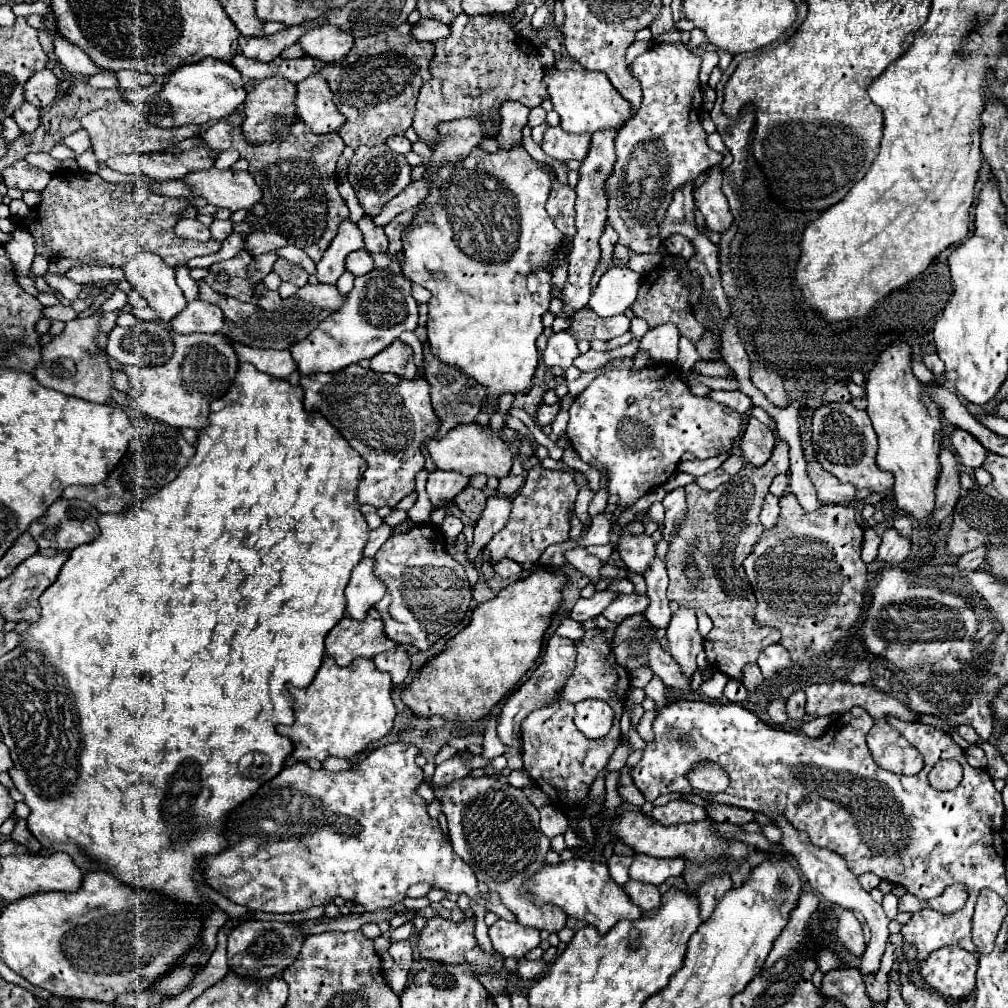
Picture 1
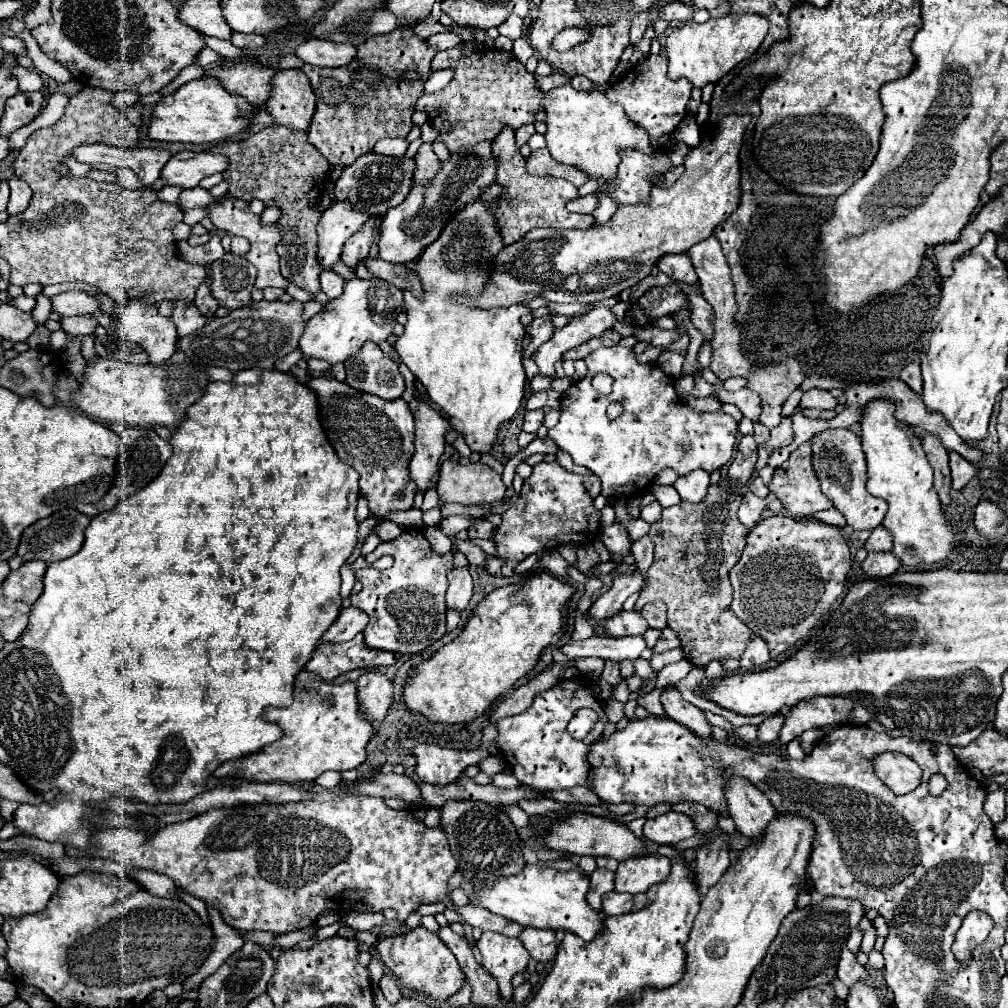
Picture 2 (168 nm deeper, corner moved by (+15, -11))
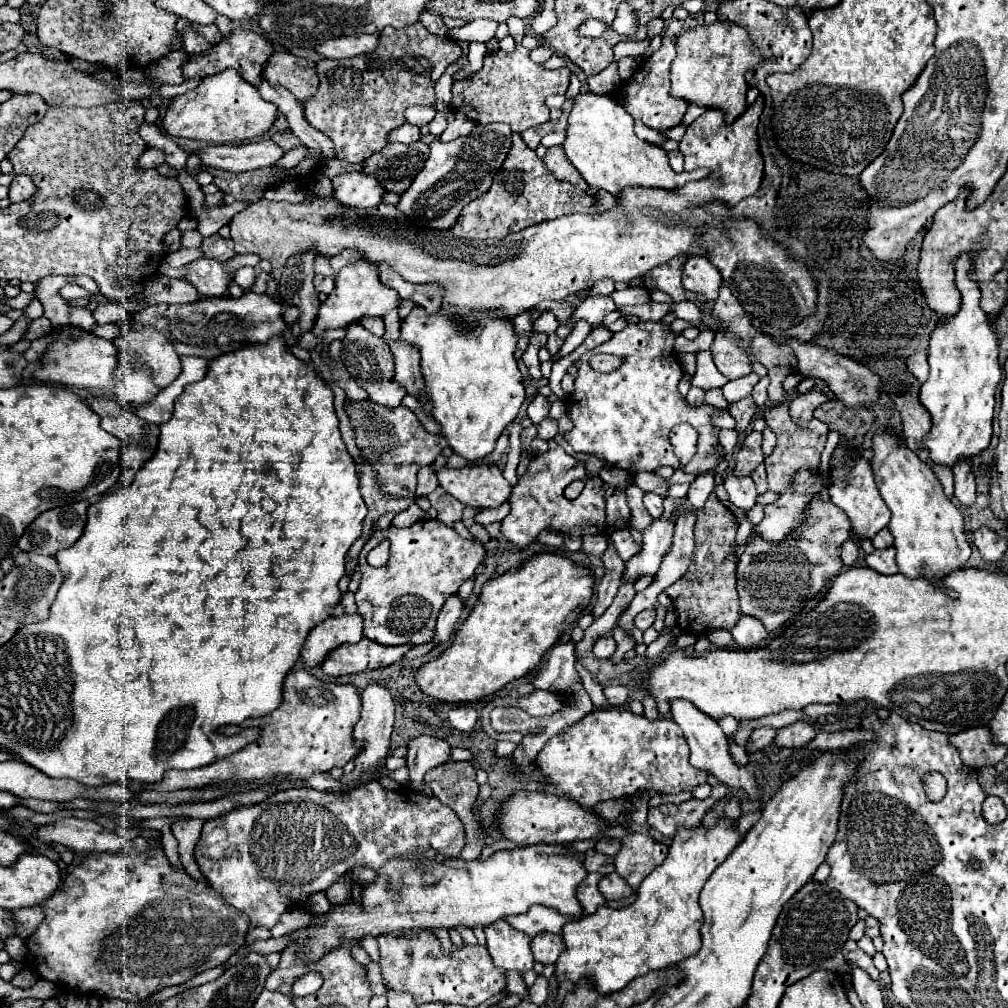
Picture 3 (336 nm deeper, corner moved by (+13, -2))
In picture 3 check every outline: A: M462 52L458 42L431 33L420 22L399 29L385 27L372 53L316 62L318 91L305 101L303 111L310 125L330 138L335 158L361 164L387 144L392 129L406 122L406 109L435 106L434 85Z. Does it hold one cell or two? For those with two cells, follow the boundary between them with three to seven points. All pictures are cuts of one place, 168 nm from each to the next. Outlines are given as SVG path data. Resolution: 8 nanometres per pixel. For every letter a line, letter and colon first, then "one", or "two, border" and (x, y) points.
A: one

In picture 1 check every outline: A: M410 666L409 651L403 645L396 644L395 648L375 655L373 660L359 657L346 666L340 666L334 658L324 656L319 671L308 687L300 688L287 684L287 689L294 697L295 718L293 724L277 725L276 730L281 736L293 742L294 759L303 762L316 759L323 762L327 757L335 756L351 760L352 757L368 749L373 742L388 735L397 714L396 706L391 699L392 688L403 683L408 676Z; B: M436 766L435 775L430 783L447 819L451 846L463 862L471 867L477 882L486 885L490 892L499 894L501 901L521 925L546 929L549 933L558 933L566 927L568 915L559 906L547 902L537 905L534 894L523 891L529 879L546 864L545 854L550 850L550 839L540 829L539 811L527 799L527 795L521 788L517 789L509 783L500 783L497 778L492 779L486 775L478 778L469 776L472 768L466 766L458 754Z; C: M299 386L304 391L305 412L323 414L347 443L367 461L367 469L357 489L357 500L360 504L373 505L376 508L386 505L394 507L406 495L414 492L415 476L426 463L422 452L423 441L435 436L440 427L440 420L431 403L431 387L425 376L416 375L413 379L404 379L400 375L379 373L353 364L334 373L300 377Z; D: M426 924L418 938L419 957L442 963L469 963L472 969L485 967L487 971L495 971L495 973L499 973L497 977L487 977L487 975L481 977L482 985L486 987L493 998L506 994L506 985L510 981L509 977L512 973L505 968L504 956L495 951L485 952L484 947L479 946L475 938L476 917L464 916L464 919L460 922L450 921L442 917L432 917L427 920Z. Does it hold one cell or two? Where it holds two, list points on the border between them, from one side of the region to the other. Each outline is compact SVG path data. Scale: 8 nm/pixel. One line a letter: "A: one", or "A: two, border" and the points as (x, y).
A: two, border (373, 660), (372, 662), (380, 670), (384, 670), (389, 675), (394, 685)
B: two, border (468, 776), (458, 778), (444, 789), (433, 787)
C: one
D: one

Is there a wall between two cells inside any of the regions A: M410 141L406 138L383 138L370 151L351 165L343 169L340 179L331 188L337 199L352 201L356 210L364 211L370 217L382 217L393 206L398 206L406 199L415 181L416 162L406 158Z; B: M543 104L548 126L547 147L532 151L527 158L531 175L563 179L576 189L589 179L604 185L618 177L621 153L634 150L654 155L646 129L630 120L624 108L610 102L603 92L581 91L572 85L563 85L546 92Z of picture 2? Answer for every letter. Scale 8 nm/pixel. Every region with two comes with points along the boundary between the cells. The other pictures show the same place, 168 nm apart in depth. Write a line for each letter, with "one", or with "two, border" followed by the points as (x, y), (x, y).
A: two, border (372, 151), (388, 156), (404, 156)
B: two, border (547, 147), (549, 153), (557, 161), (579, 169), (588, 179)

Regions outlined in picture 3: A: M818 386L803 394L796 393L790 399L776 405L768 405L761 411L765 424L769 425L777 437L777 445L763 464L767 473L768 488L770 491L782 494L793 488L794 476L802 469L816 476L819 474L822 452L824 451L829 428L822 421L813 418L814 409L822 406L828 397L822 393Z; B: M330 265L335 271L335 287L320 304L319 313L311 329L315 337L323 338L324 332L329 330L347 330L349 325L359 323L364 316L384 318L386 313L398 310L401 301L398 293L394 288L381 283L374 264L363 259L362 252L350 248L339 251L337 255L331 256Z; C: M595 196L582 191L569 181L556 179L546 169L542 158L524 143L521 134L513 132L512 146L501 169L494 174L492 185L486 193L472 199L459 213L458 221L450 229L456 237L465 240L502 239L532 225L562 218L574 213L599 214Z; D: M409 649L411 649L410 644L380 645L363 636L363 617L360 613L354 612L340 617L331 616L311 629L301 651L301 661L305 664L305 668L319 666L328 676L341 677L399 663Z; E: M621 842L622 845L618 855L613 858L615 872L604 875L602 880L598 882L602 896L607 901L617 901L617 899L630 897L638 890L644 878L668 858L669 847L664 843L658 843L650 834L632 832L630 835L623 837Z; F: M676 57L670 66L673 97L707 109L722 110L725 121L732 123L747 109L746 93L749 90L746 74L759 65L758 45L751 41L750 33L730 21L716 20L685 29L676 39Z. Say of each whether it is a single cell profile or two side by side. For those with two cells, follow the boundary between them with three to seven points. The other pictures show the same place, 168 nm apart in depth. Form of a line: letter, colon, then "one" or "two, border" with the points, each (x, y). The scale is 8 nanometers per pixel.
A: two, border (789, 399), (788, 414), (798, 426), (805, 425), (812, 417)
B: two, border (362, 258), (347, 264), (335, 274)
C: one
D: two, border (362, 635), (360, 640), (345, 642), (330, 650), (319, 665)
E: two, border (614, 872), (617, 872), (635, 890)
F: one

